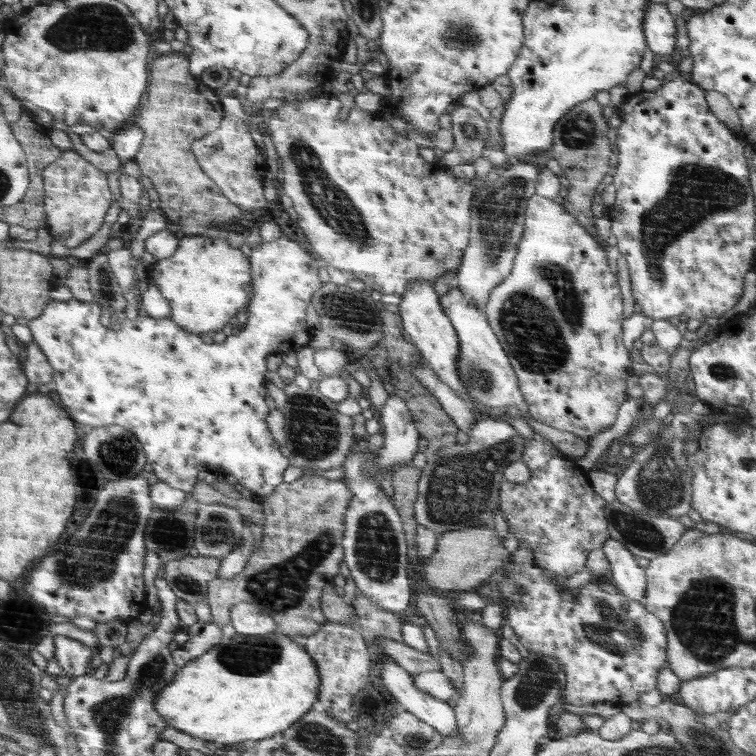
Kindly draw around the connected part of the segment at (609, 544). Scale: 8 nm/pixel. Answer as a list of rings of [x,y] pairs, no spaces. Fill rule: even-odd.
[[[609,538],[601,550],[609,560],[612,573],[612,590],[626,595],[635,601],[642,600],[647,585],[645,568],[640,567],[636,562],[636,557],[617,540]]]

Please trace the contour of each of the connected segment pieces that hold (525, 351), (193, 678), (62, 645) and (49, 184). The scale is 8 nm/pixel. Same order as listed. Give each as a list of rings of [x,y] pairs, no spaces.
[[[535,193],[534,202],[530,202],[530,210],[525,210],[526,238],[521,238],[522,246],[517,246],[518,262],[514,262],[514,274],[509,274],[506,282],[502,282],[502,286],[498,286],[494,294],[489,294],[490,302],[485,304],[483,310],[512,361],[513,370],[517,372],[521,394],[529,406],[527,417],[554,429],[568,431],[584,441],[590,441],[597,434],[614,430],[614,426],[618,426],[618,414],[622,414],[622,406],[630,402],[630,378],[635,375],[630,373],[634,370],[634,354],[630,354],[630,346],[624,346],[622,326],[626,320],[626,311],[630,311],[630,303],[626,300],[626,294],[622,294],[622,282],[618,282],[618,273],[614,274],[614,266],[610,266],[610,254],[606,254],[606,245],[602,246],[597,238],[565,209],[565,205],[566,203],[554,202]]]
[[[236,633],[232,642],[216,644],[202,656],[179,668],[175,680],[155,698],[155,707],[162,714],[167,726],[220,744],[242,743],[242,740],[259,740],[286,729],[305,716],[319,698],[318,666],[314,658],[302,647],[301,641],[283,634],[244,636]]]
[[[62,634],[56,635],[55,638],[57,645],[55,658],[68,676],[78,677],[93,674],[92,657],[99,652],[97,648]]]
[[[75,148],[64,151],[60,160],[45,171],[45,187],[50,232],[66,247],[78,248],[104,228],[102,224],[106,224],[114,204],[108,173],[88,162]]]

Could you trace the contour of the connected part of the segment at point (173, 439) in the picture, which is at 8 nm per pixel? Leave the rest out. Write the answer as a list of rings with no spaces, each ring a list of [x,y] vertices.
[[[284,234],[282,238],[276,241],[266,242],[262,240],[258,247],[252,249],[250,262],[253,263],[253,296],[247,306],[247,323],[244,329],[234,331],[222,343],[214,341],[214,343],[208,344],[202,341],[201,336],[190,334],[187,330],[178,326],[176,322],[172,322],[169,317],[156,319],[143,313],[140,313],[133,320],[126,318],[122,321],[122,328],[119,331],[114,331],[100,322],[103,308],[98,301],[86,302],[76,298],[64,302],[52,300],[42,316],[28,321],[35,336],[34,342],[40,344],[45,350],[45,354],[50,359],[50,363],[55,370],[53,387],[60,394],[60,398],[64,402],[63,407],[66,410],[70,410],[72,418],[78,424],[88,424],[88,426],[93,428],[109,425],[119,425],[126,428],[140,441],[147,460],[148,470],[156,480],[165,482],[168,486],[186,494],[190,494],[194,485],[197,484],[198,474],[207,470],[218,476],[226,474],[234,476],[239,482],[238,486],[244,486],[254,499],[269,497],[271,493],[274,493],[277,486],[283,483],[282,474],[288,468],[289,458],[282,456],[282,452],[278,450],[278,444],[274,442],[274,438],[272,438],[272,434],[268,432],[268,426],[266,426],[266,418],[268,418],[268,412],[270,412],[266,402],[264,402],[264,398],[267,398],[266,390],[264,390],[266,356],[276,352],[278,346],[296,346],[297,352],[300,348],[306,346],[308,340],[312,339],[310,338],[310,326],[304,320],[304,312],[306,312],[310,300],[313,300],[316,290],[320,288],[318,262],[316,262],[316,257],[308,256],[308,252],[304,248],[296,246],[296,241],[288,240]]]

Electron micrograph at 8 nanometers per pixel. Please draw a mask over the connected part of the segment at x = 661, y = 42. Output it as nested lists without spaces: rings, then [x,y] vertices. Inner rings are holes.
[[[648,1],[647,7],[644,18],[646,42],[655,55],[670,61],[677,42],[677,24],[666,5]]]

